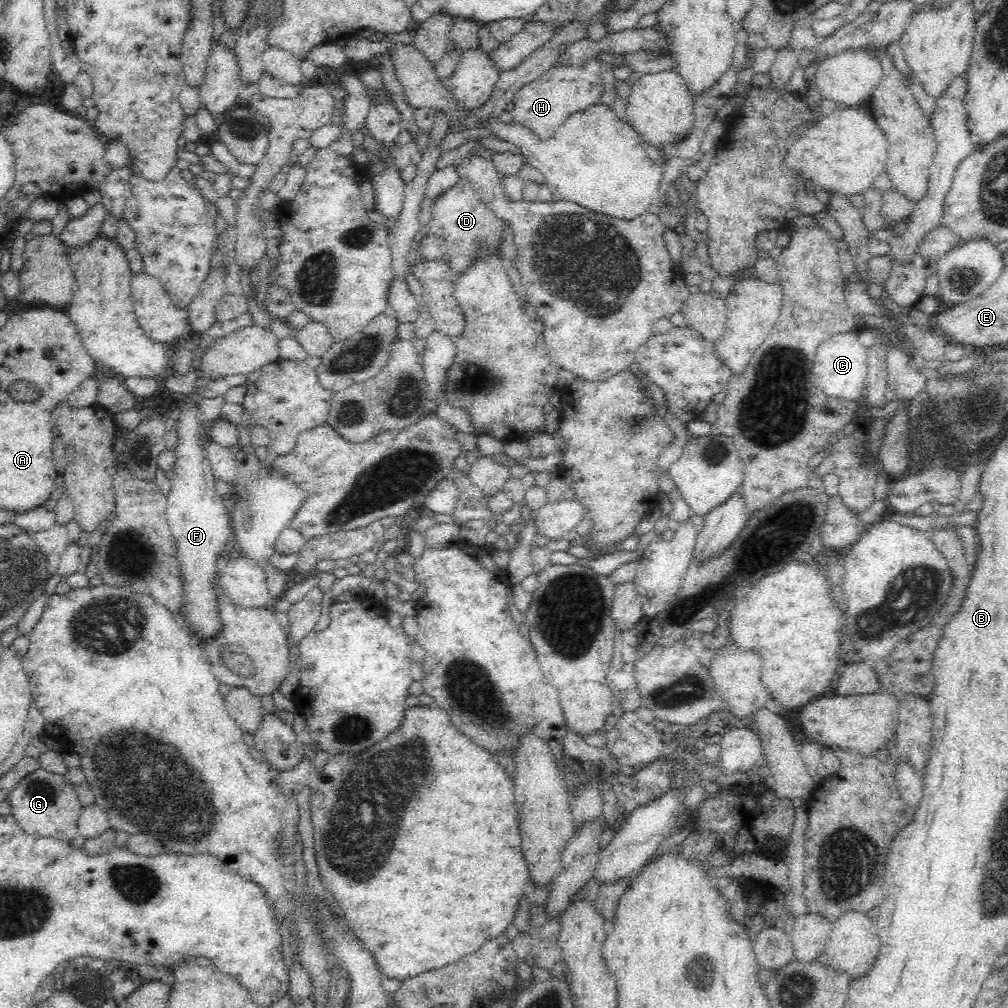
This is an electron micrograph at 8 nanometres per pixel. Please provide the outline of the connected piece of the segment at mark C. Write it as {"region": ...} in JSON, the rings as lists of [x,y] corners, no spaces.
{"region":[[[854,334],[832,336],[830,340],[818,346],[818,354],[814,360],[814,376],[816,376],[814,386],[818,386],[828,396],[862,404],[868,374],[867,360],[868,350]]]}

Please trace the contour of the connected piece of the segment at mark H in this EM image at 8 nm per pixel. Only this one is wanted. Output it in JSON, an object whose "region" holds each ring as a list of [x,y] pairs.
{"region":[[[592,60],[580,67],[572,65],[550,67],[542,76],[524,84],[513,98],[514,107],[510,111],[514,122],[529,128],[540,140],[548,140],[556,128],[574,112],[595,106],[601,95],[600,63]]]}

